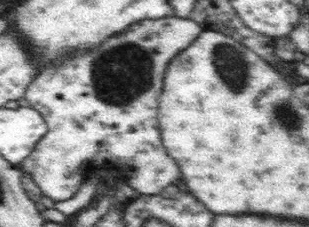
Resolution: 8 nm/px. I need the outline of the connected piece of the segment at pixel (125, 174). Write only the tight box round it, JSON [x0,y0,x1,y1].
[16,16,204,202]

